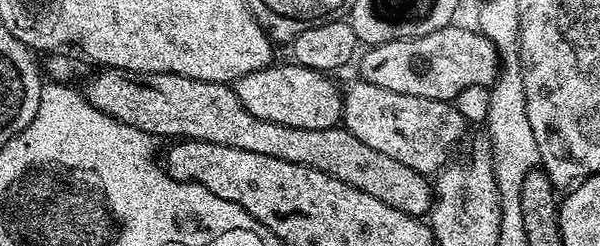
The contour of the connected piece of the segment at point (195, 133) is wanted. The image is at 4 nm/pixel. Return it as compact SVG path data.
M104 68L96 73L100 74L94 75L93 78L89 80L88 87L83 87L82 90L88 102L94 104L94 108L106 112L106 116L114 116L114 120L118 120L122 124L130 124L134 128L138 128L147 134L159 136L161 139L163 139L162 137L168 138L167 140L191 140L193 142L222 144L230 148L242 148L246 152L258 152L262 156L274 156L274 160L286 160L290 164L302 164L306 168L314 168L318 172L326 172L326 176L334 176L334 180L342 180L346 185L358 188L362 192L368 193L369 196L374 196L374 200L382 200L382 204L390 204L390 208L398 208L398 212L406 212L411 218L423 219L433 207L434 186L425 175L419 174L414 168L406 168L406 164L401 164L391 156L385 156L382 152L378 152L374 148L362 144L362 140L358 140L358 136L354 136L349 130L345 130L343 125L337 124L330 128L318 128L315 130L314 128L290 128L286 124L274 124L270 120L258 120L258 116L250 116L250 112L246 112L242 100L238 100L235 89L226 82L194 80L193 78L178 76L177 74L137 74L134 70L118 70L115 68Z

